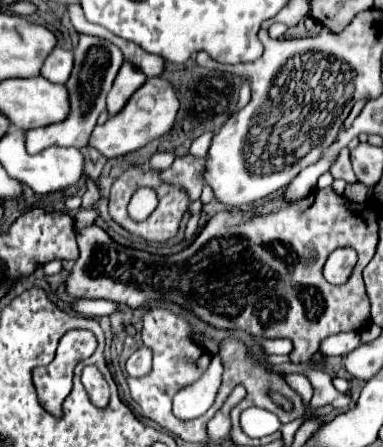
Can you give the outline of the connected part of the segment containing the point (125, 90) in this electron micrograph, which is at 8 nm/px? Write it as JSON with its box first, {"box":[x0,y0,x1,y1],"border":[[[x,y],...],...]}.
{"box":[108,61,146,115],"border":[[[124,61],[116,75],[114,87],[108,93],[108,113],[112,115],[112,113],[120,111],[126,105],[126,99],[130,99],[130,95],[138,87],[142,87],[144,81],[146,81],[146,75],[142,71],[138,71],[138,67],[134,67],[132,63]]]}

